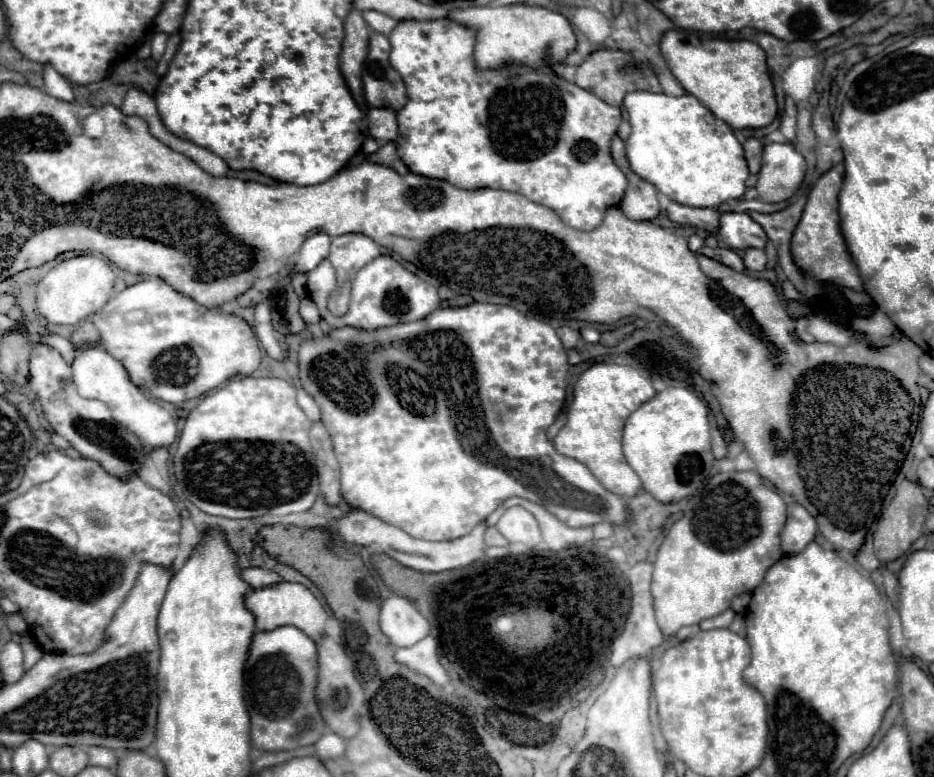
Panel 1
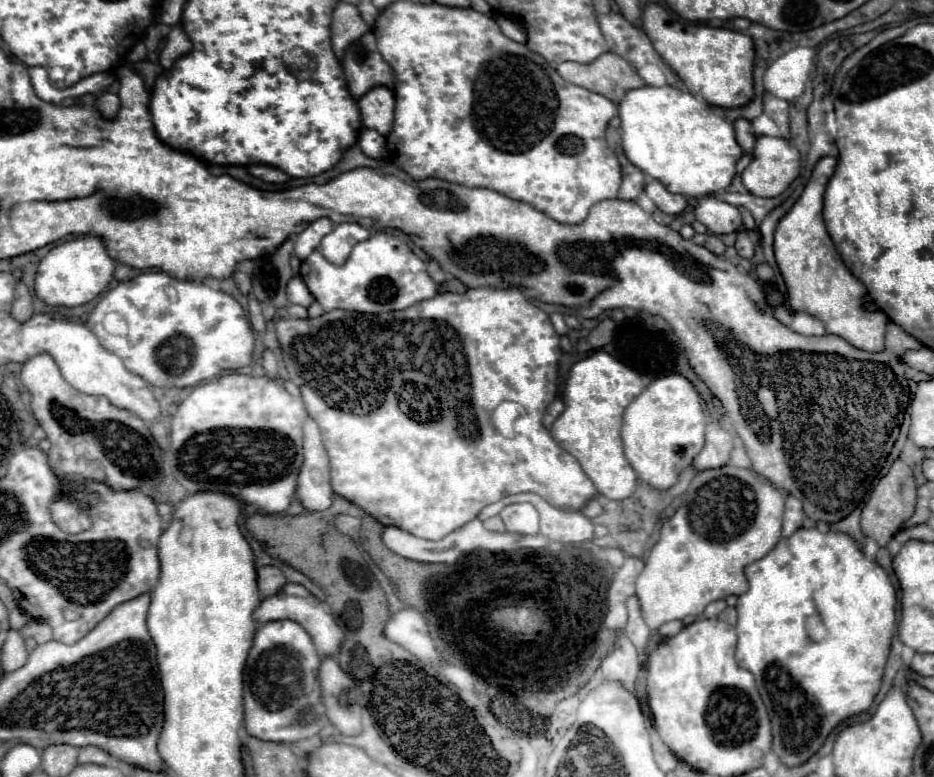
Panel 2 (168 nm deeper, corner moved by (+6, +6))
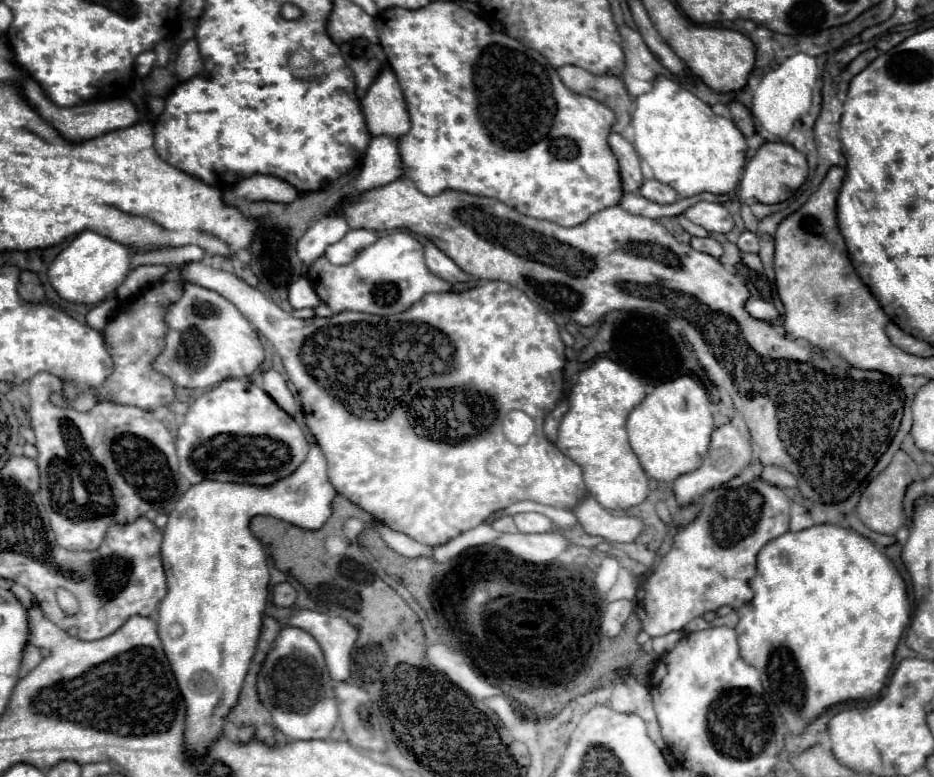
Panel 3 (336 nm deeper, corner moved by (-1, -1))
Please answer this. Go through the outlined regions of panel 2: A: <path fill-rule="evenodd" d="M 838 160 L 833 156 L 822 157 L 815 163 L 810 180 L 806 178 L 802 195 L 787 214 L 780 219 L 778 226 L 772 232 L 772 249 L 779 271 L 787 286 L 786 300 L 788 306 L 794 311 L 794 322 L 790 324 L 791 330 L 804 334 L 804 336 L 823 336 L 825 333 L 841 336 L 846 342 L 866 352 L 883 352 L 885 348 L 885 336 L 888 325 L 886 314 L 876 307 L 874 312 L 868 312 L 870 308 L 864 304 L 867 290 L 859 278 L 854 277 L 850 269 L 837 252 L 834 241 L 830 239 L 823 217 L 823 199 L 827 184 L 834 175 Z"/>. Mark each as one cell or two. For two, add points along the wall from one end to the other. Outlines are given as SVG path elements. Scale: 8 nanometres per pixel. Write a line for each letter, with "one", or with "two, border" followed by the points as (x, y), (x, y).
A: two, border (794, 311), (807, 311), (815, 315), (825, 325), (825, 332)

